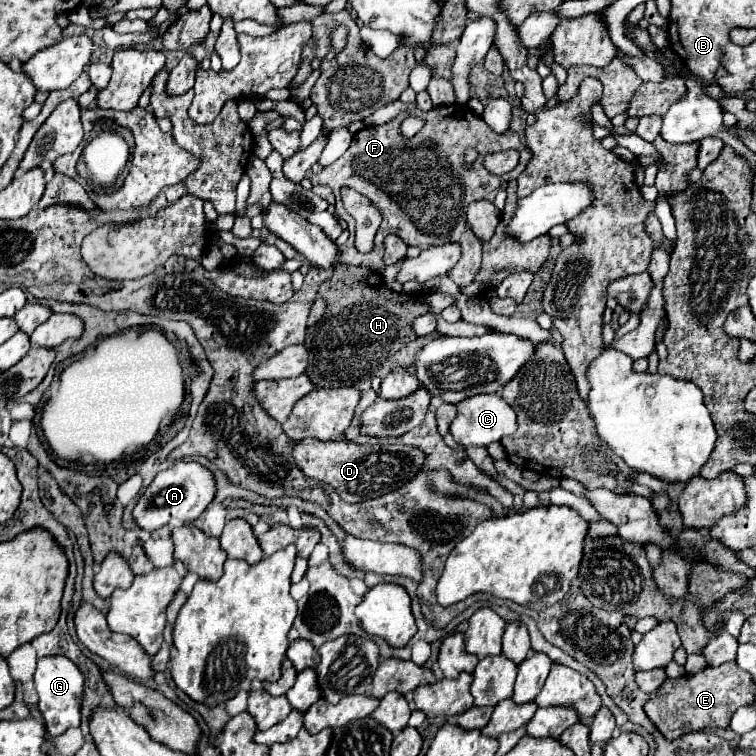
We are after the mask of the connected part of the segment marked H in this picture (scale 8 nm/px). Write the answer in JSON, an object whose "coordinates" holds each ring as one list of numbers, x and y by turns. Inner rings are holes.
{"coordinates":[[337,266,331,278,319,286,319,296,327,304,325,314,305,336,305,348,309,352,305,374,317,388,355,386,371,378,395,352,415,340,415,332,411,330,413,318,429,312,427,306,419,304,419,296,393,294,383,284,383,278,369,268]]}

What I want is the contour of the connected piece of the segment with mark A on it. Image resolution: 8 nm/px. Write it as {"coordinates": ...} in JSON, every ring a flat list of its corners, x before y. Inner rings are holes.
{"coordinates":[[177,462,173,468,159,472,153,478,153,482,145,488,145,492,139,496,133,508,133,520,139,528,149,532,169,524,171,518,189,522,205,512,213,496,215,496,215,480,207,468,203,468,197,462]]}

